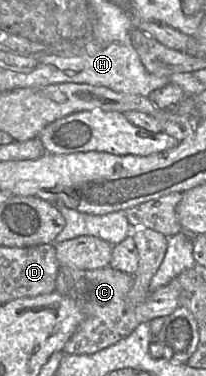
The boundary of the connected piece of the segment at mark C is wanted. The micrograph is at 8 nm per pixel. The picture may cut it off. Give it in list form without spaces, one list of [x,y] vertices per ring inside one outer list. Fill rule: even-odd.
[[[61,266],[56,277],[55,291],[73,299],[83,314],[83,320],[62,351],[65,354],[94,354],[129,336],[141,323],[150,322],[157,317],[166,317],[180,306],[182,288],[176,279],[149,292],[146,299],[134,307],[128,306],[126,300],[132,285],[133,275],[110,266],[91,270]]]

